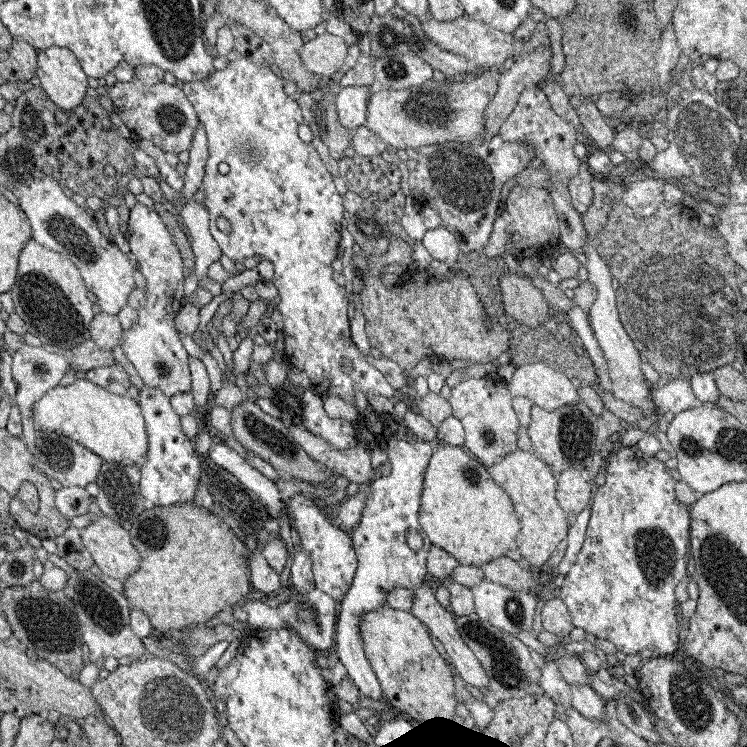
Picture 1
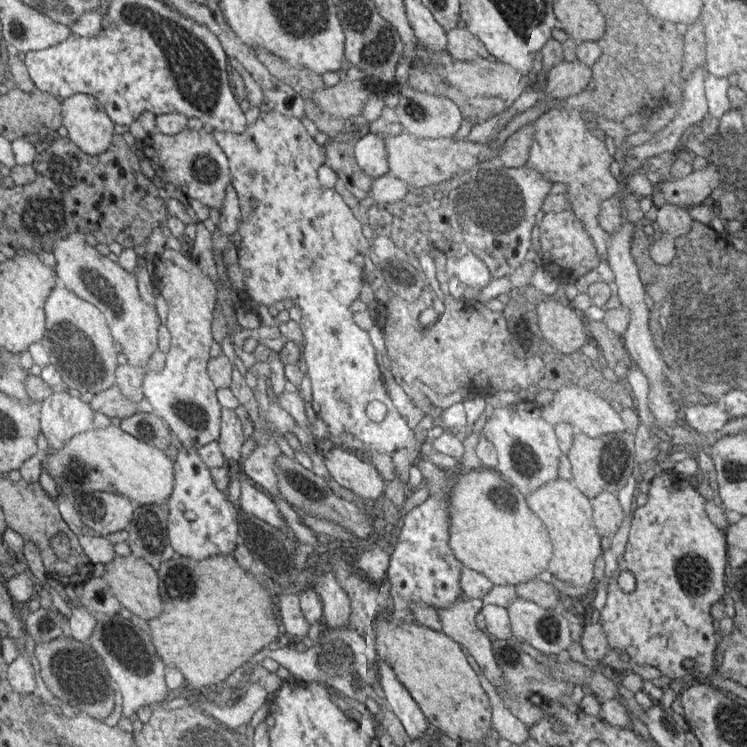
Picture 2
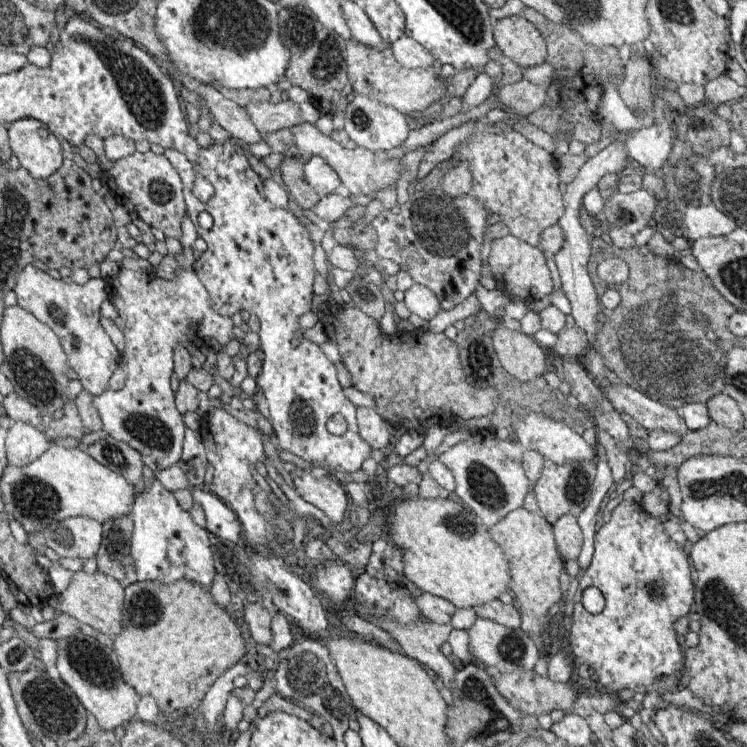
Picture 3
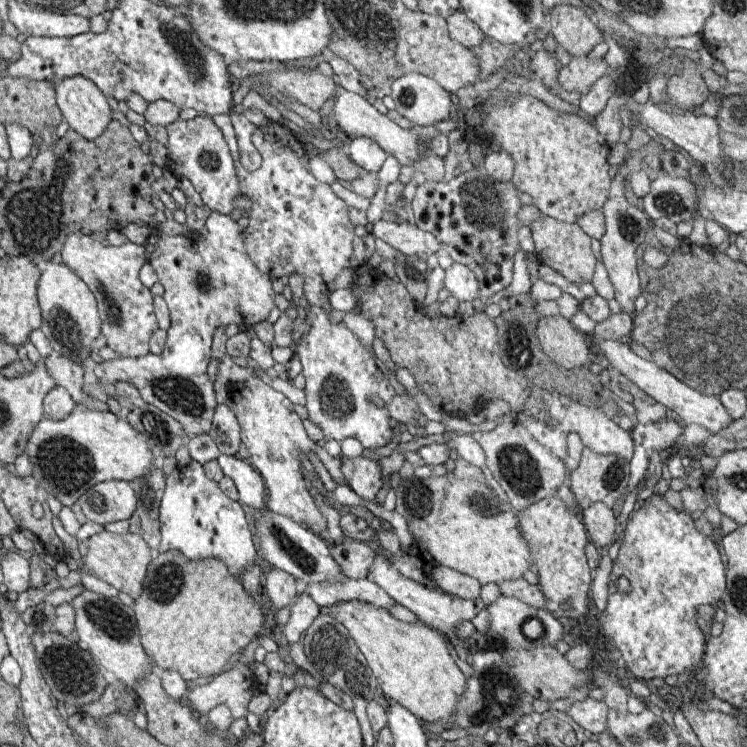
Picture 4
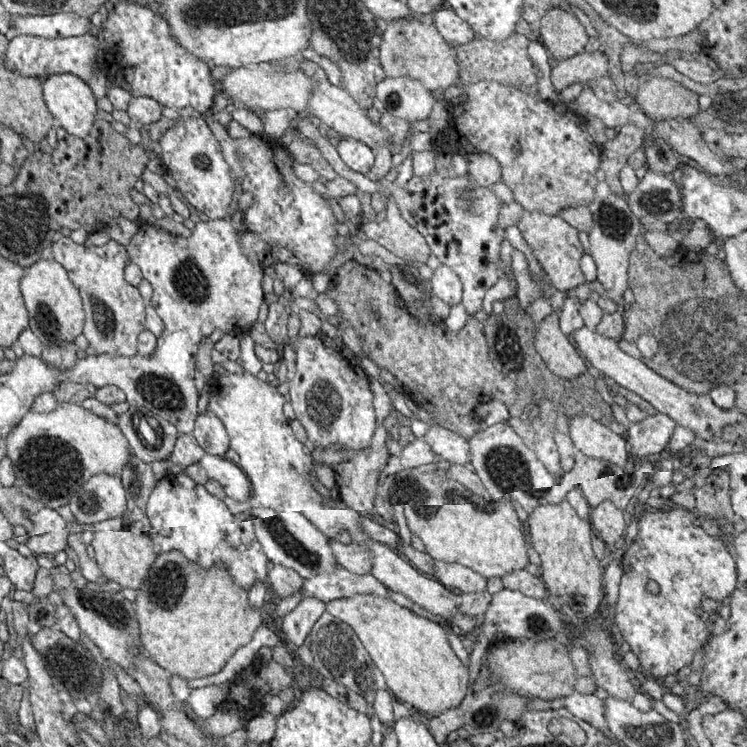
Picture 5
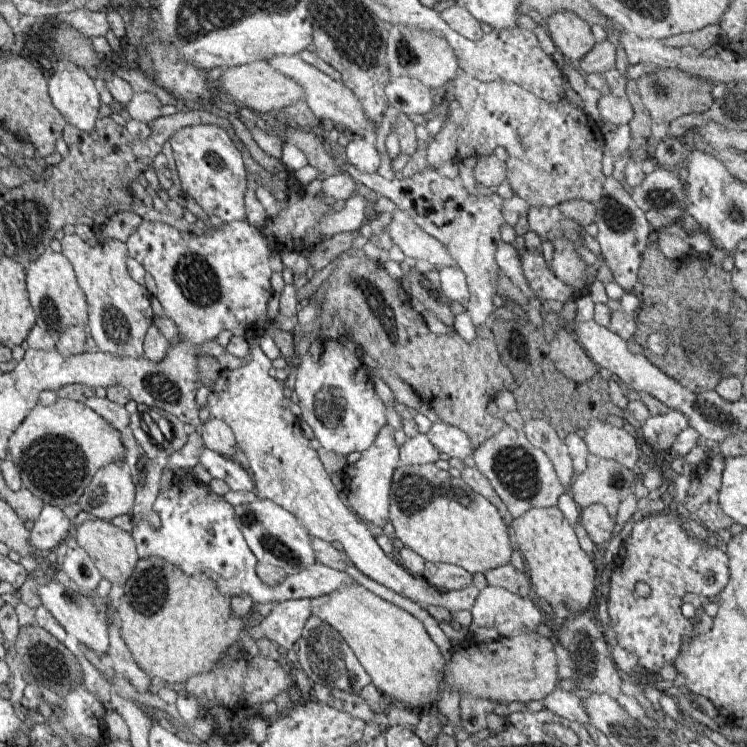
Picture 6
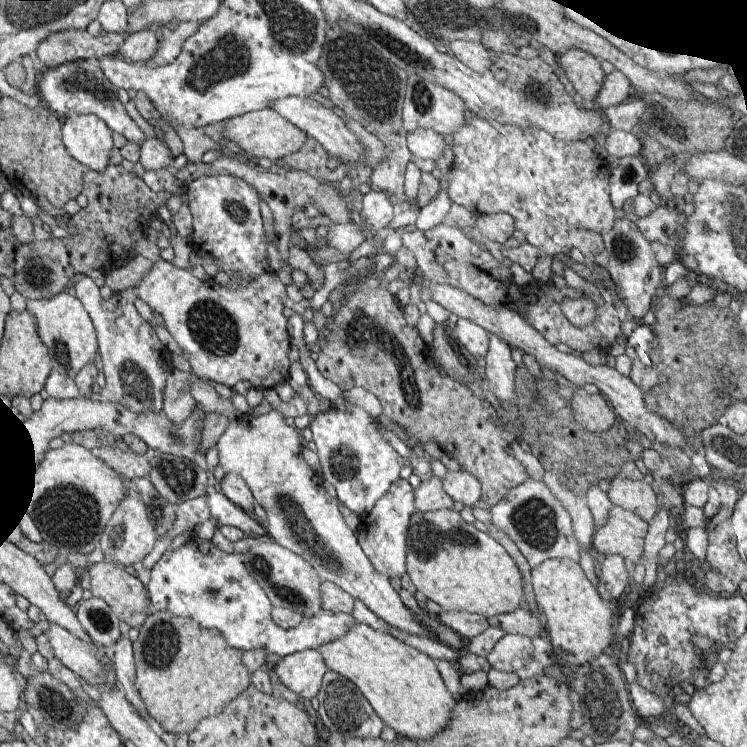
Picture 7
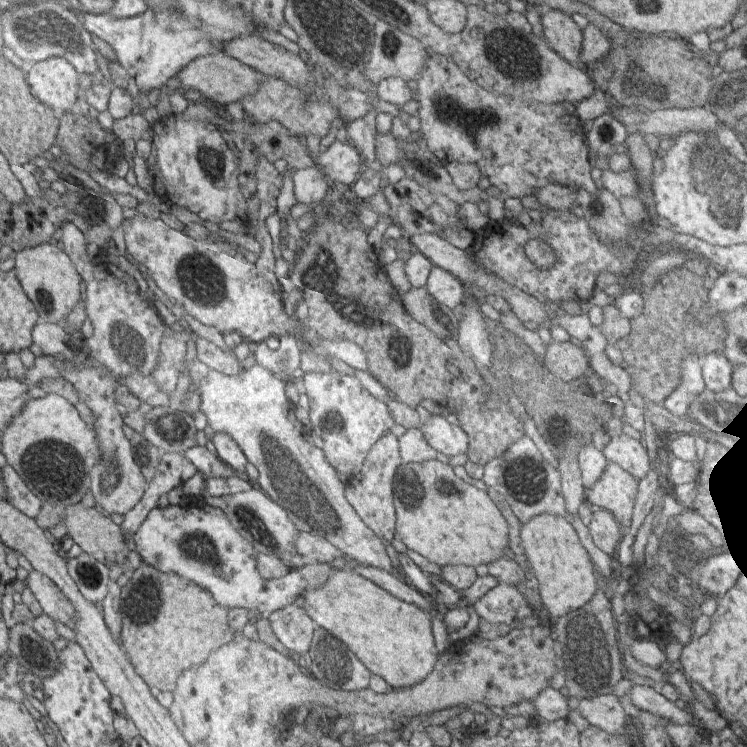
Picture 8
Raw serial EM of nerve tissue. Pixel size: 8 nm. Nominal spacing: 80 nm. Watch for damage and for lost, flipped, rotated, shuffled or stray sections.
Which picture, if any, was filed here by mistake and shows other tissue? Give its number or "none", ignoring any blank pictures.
none

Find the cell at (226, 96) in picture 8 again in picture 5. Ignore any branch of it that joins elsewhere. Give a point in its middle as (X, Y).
(254, 89)

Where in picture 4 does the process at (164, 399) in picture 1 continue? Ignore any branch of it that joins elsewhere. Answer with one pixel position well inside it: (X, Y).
(200, 521)

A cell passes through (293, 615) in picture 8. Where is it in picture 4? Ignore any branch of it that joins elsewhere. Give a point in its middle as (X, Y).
(305, 611)

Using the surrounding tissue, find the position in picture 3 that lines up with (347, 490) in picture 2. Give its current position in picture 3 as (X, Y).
(314, 506)

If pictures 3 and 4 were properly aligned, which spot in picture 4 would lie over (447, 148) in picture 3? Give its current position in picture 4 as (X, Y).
(497, 129)

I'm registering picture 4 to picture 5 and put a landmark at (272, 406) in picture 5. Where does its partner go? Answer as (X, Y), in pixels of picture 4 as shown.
(282, 405)

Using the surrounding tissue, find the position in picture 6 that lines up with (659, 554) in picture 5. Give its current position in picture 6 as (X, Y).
(649, 555)

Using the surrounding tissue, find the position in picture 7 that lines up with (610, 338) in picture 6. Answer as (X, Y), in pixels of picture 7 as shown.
(629, 387)

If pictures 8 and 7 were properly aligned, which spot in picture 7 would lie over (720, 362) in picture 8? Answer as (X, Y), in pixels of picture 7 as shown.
(742, 401)

